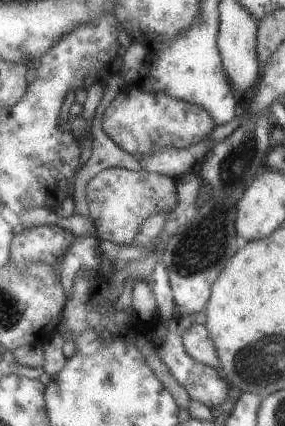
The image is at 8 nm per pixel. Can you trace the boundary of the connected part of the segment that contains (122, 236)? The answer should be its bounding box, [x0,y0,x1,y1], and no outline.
[85,167,177,246]

